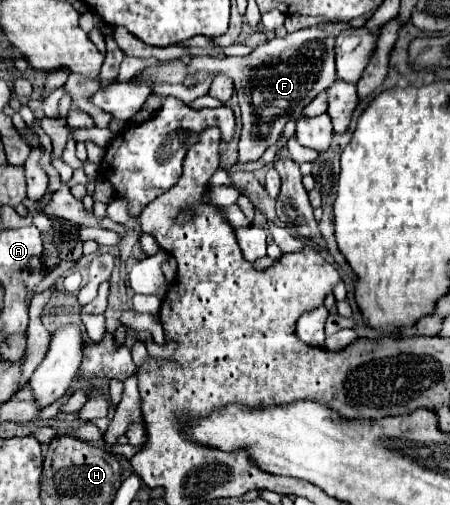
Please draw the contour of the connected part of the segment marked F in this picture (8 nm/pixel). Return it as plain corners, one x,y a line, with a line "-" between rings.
323,25
305,27
295,33
287,33
283,39
275,37
245,57
193,57
189,67
177,59
163,63
157,69
145,69
139,81
183,83
187,75
203,81
207,75
215,77
217,73
233,79
239,97
243,129
237,143
238,163
256,161
267,147
277,143
289,119
299,117
307,103
337,81
335,37
325,33

